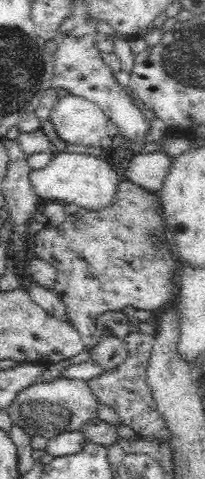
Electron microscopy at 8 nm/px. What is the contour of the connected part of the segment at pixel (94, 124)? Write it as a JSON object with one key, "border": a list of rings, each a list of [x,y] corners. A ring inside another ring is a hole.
{"border":[[[69,94],[58,98],[56,104],[52,107],[52,112],[49,114],[49,122],[52,124],[54,131],[60,140],[66,144],[78,144],[78,146],[100,146],[100,141],[106,138],[107,124],[109,118],[105,112],[93,102]]]}

